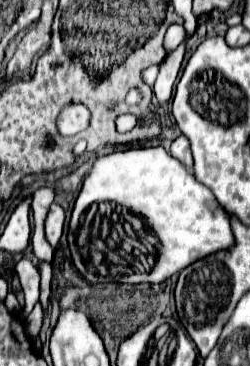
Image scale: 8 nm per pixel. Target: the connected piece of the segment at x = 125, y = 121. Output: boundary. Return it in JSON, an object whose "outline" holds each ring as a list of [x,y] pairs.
{"outline":[[[121,114],[117,120],[115,120],[115,126],[119,132],[129,132],[133,130],[137,124],[137,118],[133,114]]]}

